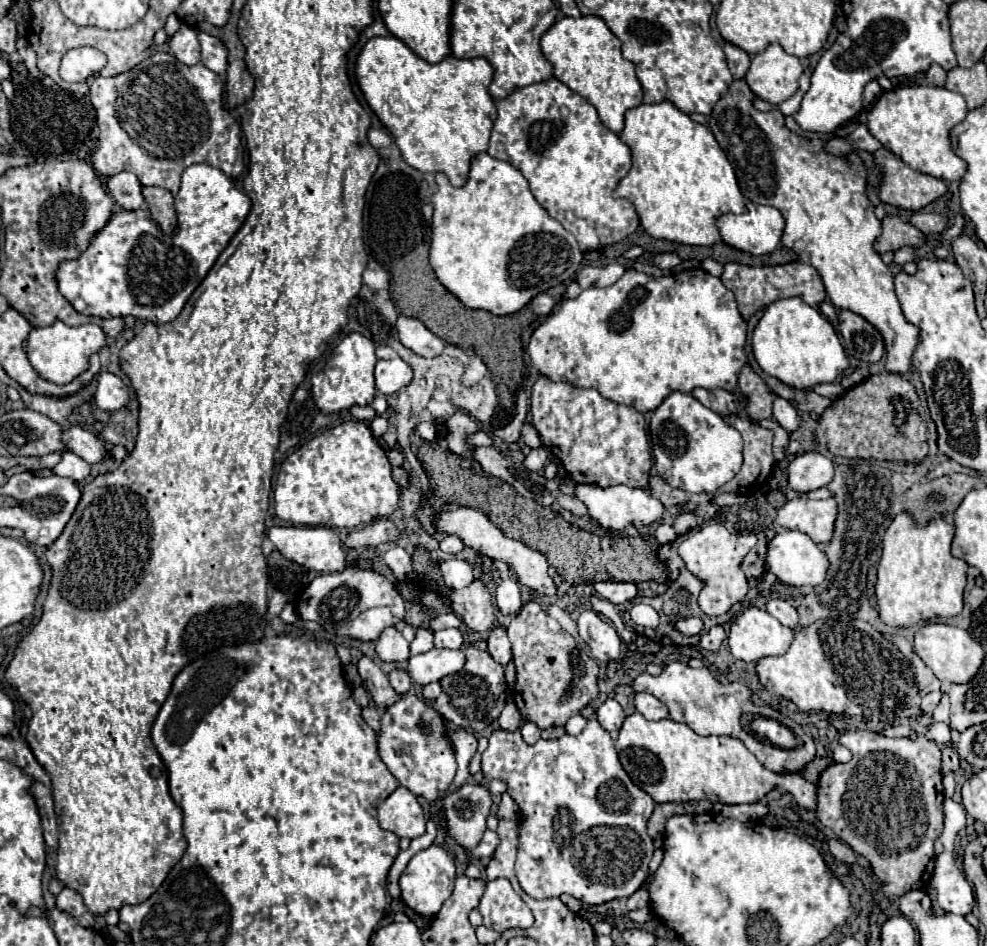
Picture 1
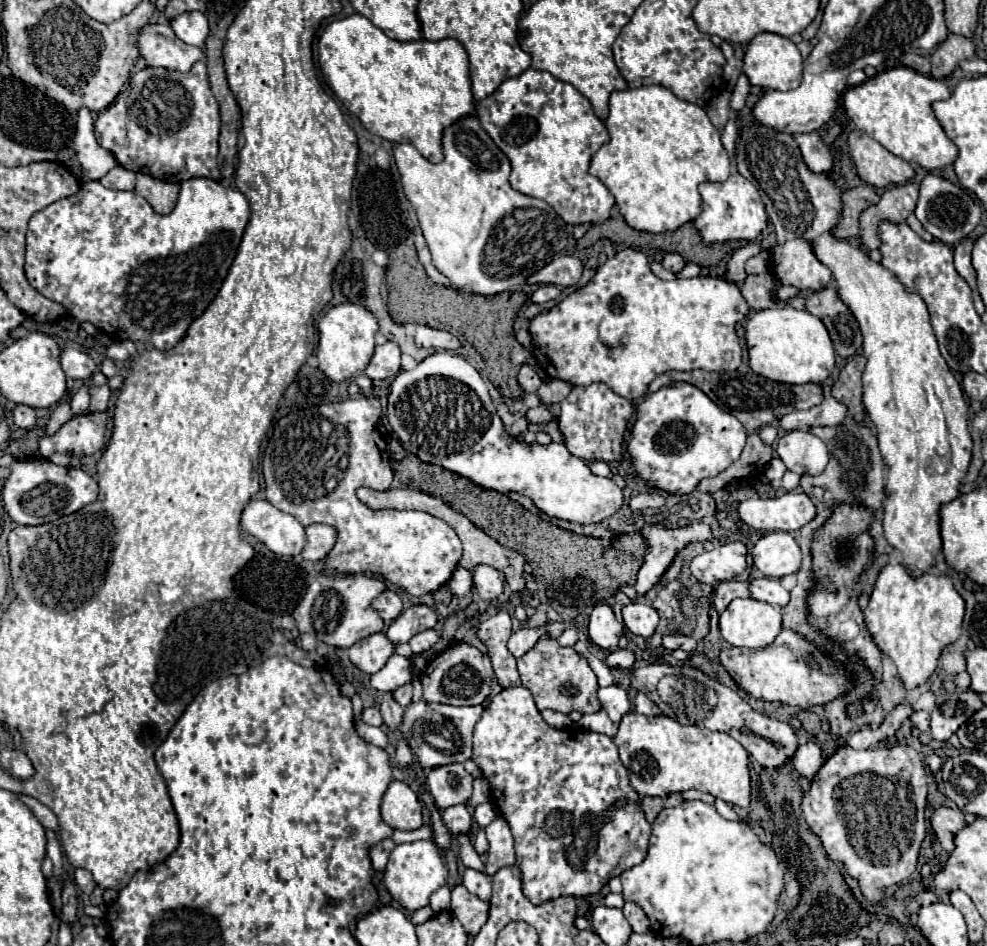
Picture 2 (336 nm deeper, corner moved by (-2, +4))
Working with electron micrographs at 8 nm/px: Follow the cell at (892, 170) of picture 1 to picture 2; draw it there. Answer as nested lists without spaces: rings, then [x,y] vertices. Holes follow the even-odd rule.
[[[851,131],[847,143],[851,163],[861,181],[877,189],[885,189],[889,185],[907,183],[915,177],[913,167],[905,159],[889,153],[867,133]]]

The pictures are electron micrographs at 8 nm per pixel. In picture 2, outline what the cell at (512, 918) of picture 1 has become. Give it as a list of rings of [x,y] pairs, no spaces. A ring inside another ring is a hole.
[[[465,869],[465,875],[463,875],[463,885],[473,893],[477,895],[479,899],[483,901],[489,901],[491,899],[491,877],[487,877],[485,873],[481,871],[475,871],[475,869]]]

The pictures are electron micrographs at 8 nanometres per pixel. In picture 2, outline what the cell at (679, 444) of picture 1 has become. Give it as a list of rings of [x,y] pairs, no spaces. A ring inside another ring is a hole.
[[[681,381],[645,395],[643,403],[637,405],[631,439],[627,443],[627,459],[631,461],[635,473],[645,481],[647,489],[661,489],[669,495],[687,495],[699,485],[701,479],[715,477],[725,471],[733,461],[737,461],[743,451],[745,439],[747,431],[737,417],[719,409],[701,389],[695,389],[695,385]]]

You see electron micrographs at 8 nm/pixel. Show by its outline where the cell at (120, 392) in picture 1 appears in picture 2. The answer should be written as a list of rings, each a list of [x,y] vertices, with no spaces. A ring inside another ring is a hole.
[[[73,347],[61,349],[59,365],[61,365],[61,369],[65,371],[67,377],[83,379],[83,381],[87,381],[97,371],[95,361],[87,353],[81,353],[81,351],[73,349]]]

